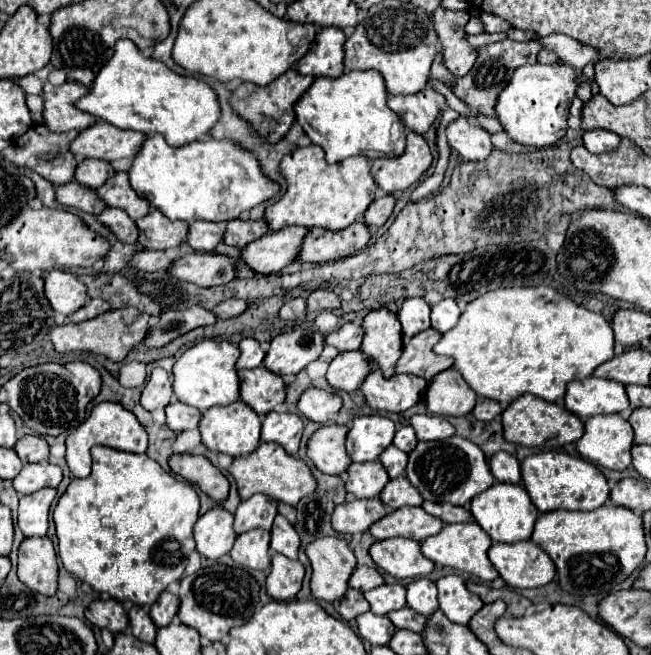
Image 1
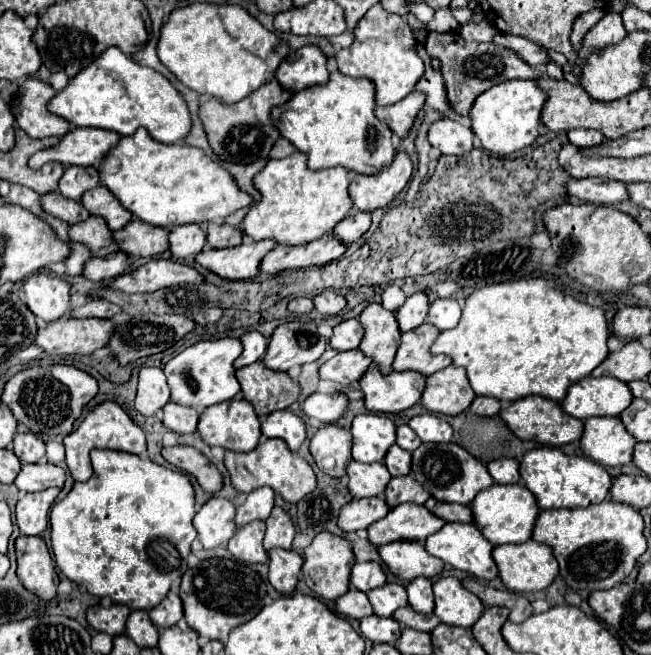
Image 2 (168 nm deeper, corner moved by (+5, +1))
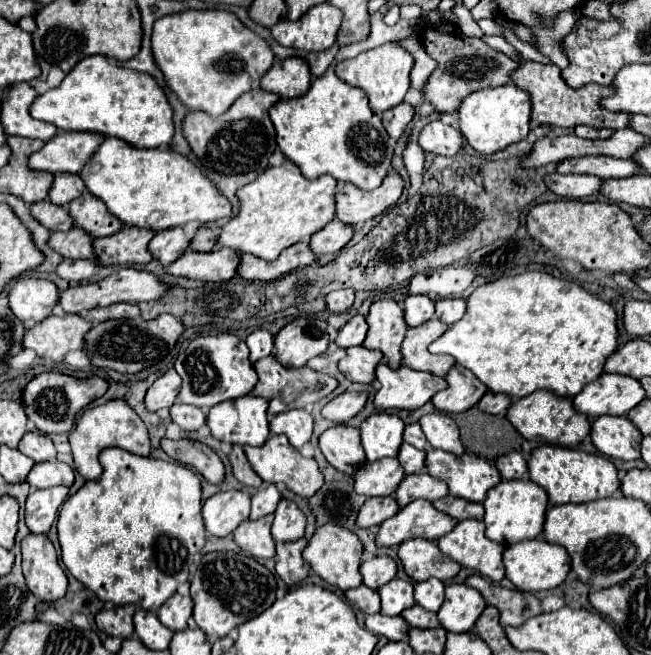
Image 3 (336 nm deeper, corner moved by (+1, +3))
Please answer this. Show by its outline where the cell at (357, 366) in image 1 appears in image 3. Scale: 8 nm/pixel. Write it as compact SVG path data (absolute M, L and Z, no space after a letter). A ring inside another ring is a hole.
M354 346L346 350L346 358L340 360L338 368L350 382L372 384L374 370L382 360L380 350L368 350L364 346Z

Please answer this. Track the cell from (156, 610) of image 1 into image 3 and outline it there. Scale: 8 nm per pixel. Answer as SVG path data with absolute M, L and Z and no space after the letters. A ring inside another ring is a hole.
M174 594L172 598L168 598L162 604L162 608L158 612L158 618L164 622L164 626L168 626L174 632L184 630L188 618L192 616L192 606L194 606L194 602L192 602L190 596Z

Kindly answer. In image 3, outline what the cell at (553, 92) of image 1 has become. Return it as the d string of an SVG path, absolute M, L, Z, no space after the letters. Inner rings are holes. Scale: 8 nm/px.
M504 84L490 90L472 92L462 100L458 108L458 130L466 138L468 146L482 156L504 150L508 144L524 140L528 136L530 124L530 94L518 90L514 84Z

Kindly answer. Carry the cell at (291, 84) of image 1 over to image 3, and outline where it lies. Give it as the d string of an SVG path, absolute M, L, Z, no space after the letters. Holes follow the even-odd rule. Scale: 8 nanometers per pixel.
M254 88L242 94L230 110L220 114L218 118L204 118L204 114L188 112L182 122L182 134L196 154L198 162L206 170L214 170L218 174L244 174L252 170L266 170L268 158L276 150L274 146L274 126L268 118L268 108L278 100L276 94Z

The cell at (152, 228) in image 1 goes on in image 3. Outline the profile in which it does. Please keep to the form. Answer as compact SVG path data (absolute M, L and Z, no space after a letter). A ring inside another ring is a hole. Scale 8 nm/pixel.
M124 226L120 232L96 238L94 258L100 266L134 266L134 264L148 264L150 252L146 250L150 238L154 236L152 230L134 230L132 226Z

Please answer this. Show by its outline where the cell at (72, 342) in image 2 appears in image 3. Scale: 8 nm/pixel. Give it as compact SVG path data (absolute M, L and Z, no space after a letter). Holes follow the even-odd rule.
M52 314L38 322L34 328L26 330L22 346L34 350L40 358L62 362L62 358L70 350L82 348L82 338L86 336L86 330L90 330L90 326L92 324L78 314Z

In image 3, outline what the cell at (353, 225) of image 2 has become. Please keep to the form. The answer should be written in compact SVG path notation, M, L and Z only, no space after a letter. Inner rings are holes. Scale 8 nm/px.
M328 222L322 230L318 230L310 238L310 250L314 250L316 256L320 254L334 254L340 248L344 248L354 234L352 226L342 226L342 222Z

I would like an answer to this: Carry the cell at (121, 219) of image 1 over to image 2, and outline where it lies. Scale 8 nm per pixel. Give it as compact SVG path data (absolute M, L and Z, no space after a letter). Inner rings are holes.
M90 216L84 222L72 224L70 238L86 244L94 256L108 256L108 254L120 250L118 242L112 236L112 230L108 228L106 220L102 220L100 216Z

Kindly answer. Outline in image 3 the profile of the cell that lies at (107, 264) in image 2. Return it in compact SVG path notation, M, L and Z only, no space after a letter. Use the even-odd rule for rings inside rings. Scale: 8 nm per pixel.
M62 260L56 266L56 276L64 278L64 280L74 280L74 282L82 282L86 278L90 278L96 270L100 270L100 266L94 266L94 260Z

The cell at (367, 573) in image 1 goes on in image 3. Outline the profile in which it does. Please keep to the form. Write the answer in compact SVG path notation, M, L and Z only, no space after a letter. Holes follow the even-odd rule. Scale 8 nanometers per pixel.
M388 556L370 558L370 560L362 562L362 566L360 566L360 574L364 578L364 584L370 586L372 590L378 590L384 584L388 584L396 576L396 572L398 572L398 566Z

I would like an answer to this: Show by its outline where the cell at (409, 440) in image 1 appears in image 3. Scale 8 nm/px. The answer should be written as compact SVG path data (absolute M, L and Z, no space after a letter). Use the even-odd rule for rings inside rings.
M410 424L410 426L406 426L406 430L404 430L404 442L408 442L408 444L412 444L412 446L416 446L416 448L426 448L426 444L428 444L428 440L426 440L426 436L424 436L424 432L422 432L422 428L418 426L418 424Z

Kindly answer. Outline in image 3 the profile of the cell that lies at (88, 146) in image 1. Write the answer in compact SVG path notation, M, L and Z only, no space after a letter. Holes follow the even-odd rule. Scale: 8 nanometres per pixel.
M58 132L38 152L30 156L28 168L50 174L58 172L78 174L82 162L86 162L86 158L90 158L90 154L98 150L98 142L102 142L102 138L94 138L94 134Z

